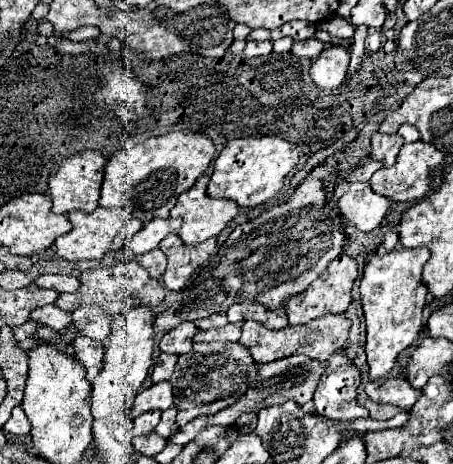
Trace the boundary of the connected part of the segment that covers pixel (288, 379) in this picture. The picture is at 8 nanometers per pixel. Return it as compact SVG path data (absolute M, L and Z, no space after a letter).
M292 354L288 358L282 358L282 360L274 360L274 362L266 362L266 364L260 364L260 370L258 370L258 380L252 388L248 388L248 392L232 406L228 406L226 410L220 410L218 414L214 416L198 416L196 420L192 420L190 424L186 424L184 428L180 428L178 432L174 432L170 436L172 442L184 446L188 444L190 440L194 440L198 436L198 432L202 432L204 428L208 426L234 426L238 416L240 414L248 414L248 412L260 412L262 408L268 408L268 406L276 406L276 404L284 404L288 400L294 400L296 404L306 404L312 400L312 394L318 386L318 380L320 376L324 374L324 366L318 362L318 360L312 360L308 356L302 356L302 354Z

